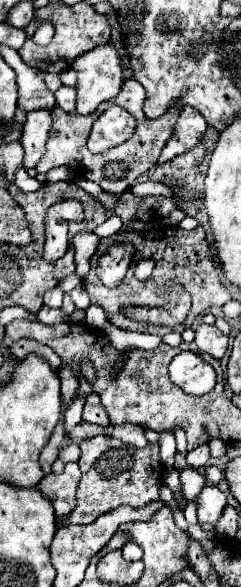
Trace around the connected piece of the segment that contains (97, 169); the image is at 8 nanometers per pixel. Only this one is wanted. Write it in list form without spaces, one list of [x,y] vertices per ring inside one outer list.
[[[182,102],[172,104],[170,110],[162,118],[156,118],[156,120],[148,120],[144,116],[138,116],[136,118],[138,126],[136,126],[136,132],[130,140],[126,140],[124,144],[120,144],[120,146],[116,146],[116,148],[112,148],[104,154],[92,154],[86,148],[86,140],[88,140],[88,134],[90,134],[94,120],[107,108],[108,106],[104,106],[104,103],[102,103],[92,114],[82,116],[82,114],[66,114],[64,110],[60,110],[56,106],[52,110],[54,124],[52,124],[52,132],[50,132],[50,138],[48,138],[48,144],[46,144],[46,154],[38,162],[36,170],[48,172],[56,166],[68,166],[76,176],[82,176],[82,178],[96,182],[98,186],[102,186],[102,190],[106,190],[110,194],[122,194],[124,190],[128,190],[140,174],[144,174],[146,170],[150,170],[156,164],[162,148],[166,146],[166,142],[174,134],[174,126],[176,126],[176,118],[180,116]]]

